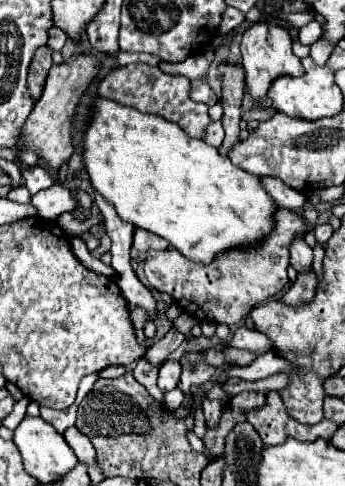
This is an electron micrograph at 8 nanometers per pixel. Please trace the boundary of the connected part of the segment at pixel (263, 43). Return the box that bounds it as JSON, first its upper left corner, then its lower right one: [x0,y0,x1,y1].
[242,22,304,106]

